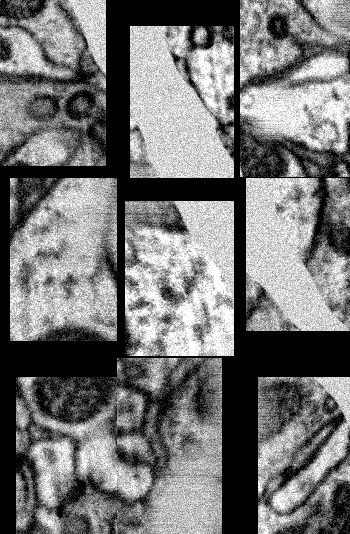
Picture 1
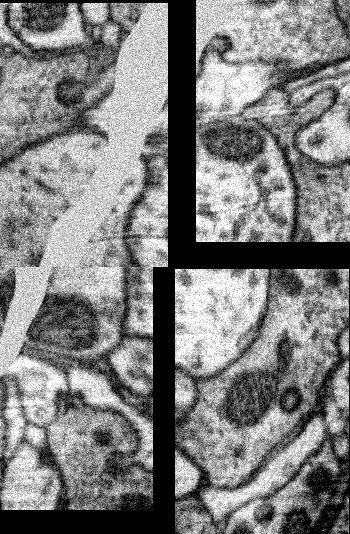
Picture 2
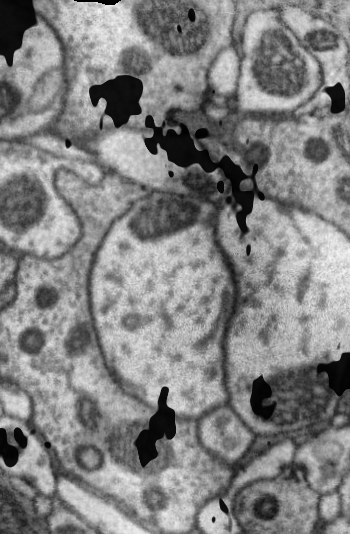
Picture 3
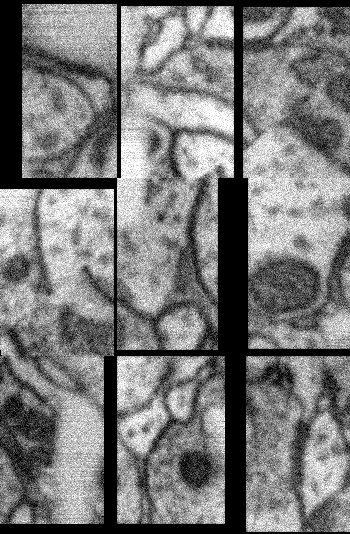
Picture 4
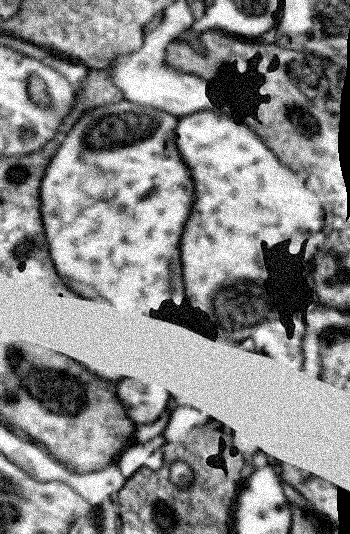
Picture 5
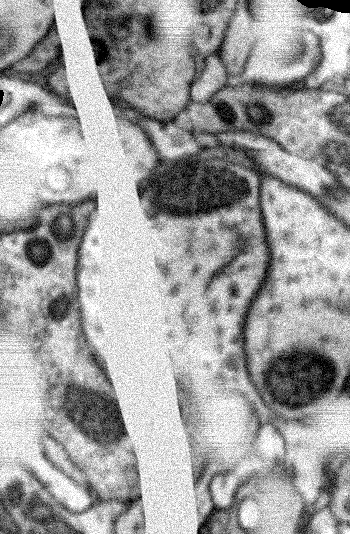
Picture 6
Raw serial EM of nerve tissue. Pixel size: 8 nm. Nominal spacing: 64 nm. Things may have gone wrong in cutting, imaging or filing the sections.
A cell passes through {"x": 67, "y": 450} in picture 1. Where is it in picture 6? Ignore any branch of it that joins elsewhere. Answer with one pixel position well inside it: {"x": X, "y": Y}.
{"x": 194, "y": 264}

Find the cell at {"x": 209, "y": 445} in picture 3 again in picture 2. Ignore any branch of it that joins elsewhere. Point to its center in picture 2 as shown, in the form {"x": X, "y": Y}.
{"x": 140, "y": 364}

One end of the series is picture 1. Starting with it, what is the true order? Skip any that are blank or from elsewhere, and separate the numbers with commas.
1, 6, 4, 5, 2, 3

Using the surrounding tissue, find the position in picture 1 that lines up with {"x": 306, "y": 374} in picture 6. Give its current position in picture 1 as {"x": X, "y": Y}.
{"x": 61, "y": 389}

